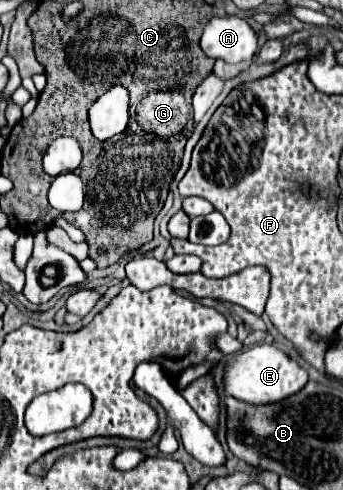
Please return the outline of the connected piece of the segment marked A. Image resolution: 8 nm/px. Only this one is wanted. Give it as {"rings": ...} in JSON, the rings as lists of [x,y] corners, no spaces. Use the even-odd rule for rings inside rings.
{"rings":[[[217,17],[205,25],[201,49],[211,59],[225,63],[241,63],[253,59],[257,45],[255,31],[239,17]]]}

